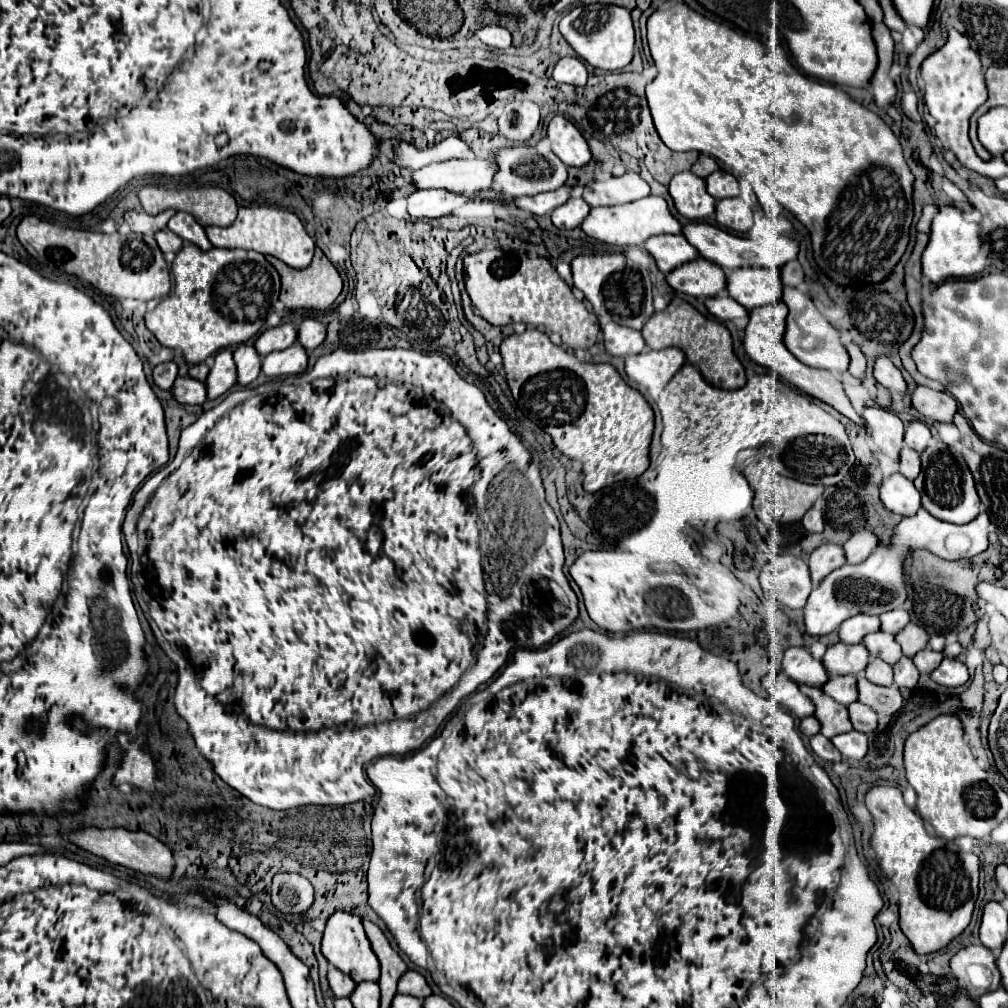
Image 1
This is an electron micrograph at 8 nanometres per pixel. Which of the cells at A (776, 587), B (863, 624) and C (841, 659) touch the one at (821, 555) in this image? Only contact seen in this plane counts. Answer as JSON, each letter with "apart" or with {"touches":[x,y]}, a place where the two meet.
{"A":{"touches":[810,576]},"B":"apart","C":"apart"}

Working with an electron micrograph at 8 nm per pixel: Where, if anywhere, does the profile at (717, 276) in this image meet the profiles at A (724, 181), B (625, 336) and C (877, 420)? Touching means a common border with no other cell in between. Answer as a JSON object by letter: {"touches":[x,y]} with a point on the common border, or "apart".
{"A":"apart","B":"apart","C":"apart"}

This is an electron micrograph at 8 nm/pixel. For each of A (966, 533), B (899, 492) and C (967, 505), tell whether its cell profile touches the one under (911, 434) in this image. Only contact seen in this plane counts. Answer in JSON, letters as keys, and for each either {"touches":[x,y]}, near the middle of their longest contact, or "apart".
{"A":"apart","B":"apart","C":{"touches":[926,448]}}

